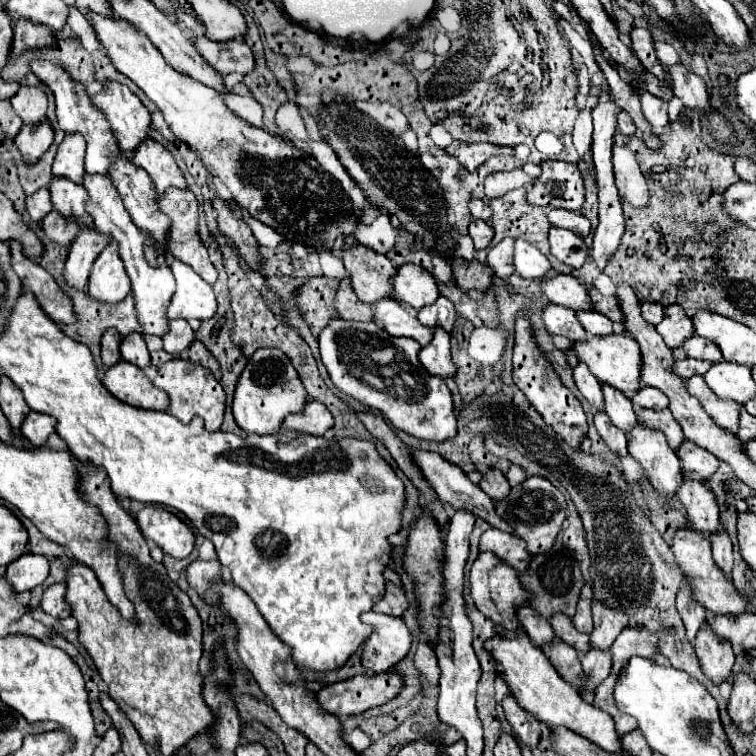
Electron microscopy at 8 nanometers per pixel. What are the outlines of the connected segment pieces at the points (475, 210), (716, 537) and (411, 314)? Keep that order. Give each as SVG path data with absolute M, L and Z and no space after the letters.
M473 198L471 202L469 202L469 210L471 210L471 214L475 216L475 218L481 218L481 220L489 220L491 218L491 210L489 210L489 206L487 206L487 202L485 200L479 200L479 198Z
M719 530L719 534L711 534L713 544L713 560L715 564L725 572L727 578L731 578L731 566L733 566L733 550L731 550L731 538L725 530Z
M385 298L373 304L373 312L375 320L381 320L383 328L391 336L413 338L421 346L427 346L433 338L433 328L427 328L417 320L417 310L413 310L413 306L405 306L393 298Z

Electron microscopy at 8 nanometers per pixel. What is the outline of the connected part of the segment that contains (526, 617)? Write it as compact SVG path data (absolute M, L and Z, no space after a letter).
M531 606L517 608L517 616L519 616L523 630L527 632L527 636L531 638L531 642L535 646L543 648L543 646L547 646L547 642L551 642L555 638L551 622L547 618L543 618L541 614L537 614Z

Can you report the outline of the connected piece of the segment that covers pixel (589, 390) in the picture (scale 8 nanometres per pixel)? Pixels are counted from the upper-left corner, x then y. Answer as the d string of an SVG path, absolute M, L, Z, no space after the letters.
M577 362L577 366L573 368L573 378L575 378L575 384L577 384L579 392L589 400L593 410L597 410L597 412L603 410L605 402L603 402L601 384L597 382L597 378L593 378L593 374L589 372L589 368L583 362Z

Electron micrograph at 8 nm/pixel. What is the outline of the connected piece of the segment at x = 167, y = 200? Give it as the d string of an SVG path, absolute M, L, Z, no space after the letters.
M169 188L165 194L159 196L159 208L165 212L171 220L171 232L169 232L169 254L185 264L189 264L207 284L213 284L217 280L217 270L209 260L209 254L197 234L199 226L199 212L197 212L197 198L191 190L177 190Z

